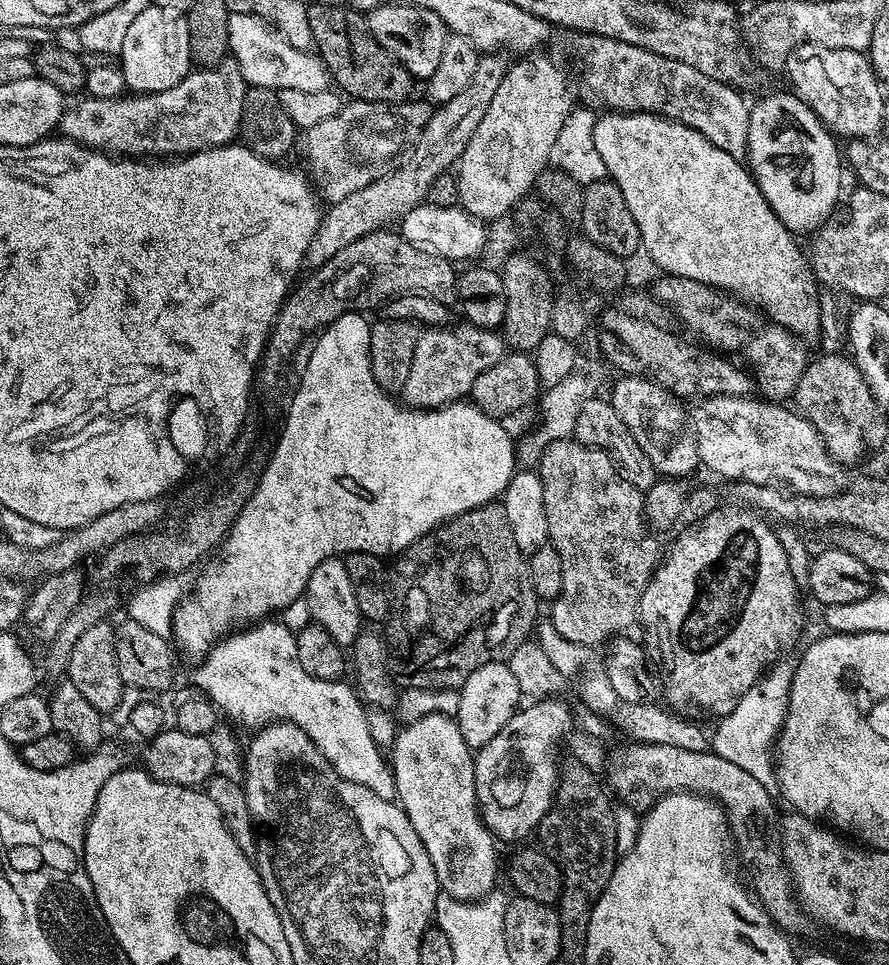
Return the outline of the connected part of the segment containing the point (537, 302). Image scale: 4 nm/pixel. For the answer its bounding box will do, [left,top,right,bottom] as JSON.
[502,250,557,353]

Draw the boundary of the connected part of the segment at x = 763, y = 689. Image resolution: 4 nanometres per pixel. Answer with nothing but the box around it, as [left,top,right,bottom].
[710,658,797,796]

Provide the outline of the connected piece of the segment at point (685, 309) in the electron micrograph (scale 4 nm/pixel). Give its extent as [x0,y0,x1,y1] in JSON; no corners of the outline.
[651,274,758,353]

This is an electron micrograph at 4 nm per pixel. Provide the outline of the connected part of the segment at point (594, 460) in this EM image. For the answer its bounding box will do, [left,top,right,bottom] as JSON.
[538,438,662,646]

